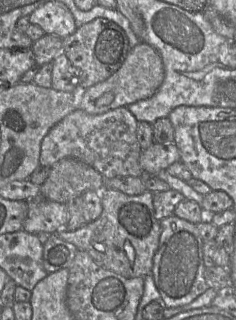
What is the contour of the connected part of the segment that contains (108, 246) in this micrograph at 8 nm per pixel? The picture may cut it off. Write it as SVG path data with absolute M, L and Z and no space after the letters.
M107 188L99 192L103 211L96 220L76 230L58 230L54 234L74 244L78 250L86 251L105 269L127 278L150 275L161 234L160 221L156 219L153 207L153 193L146 191L141 195L127 195Z

